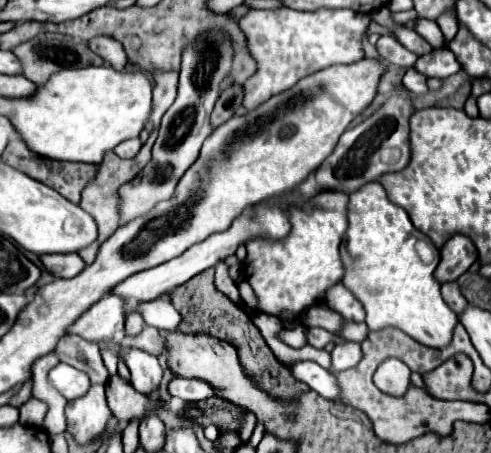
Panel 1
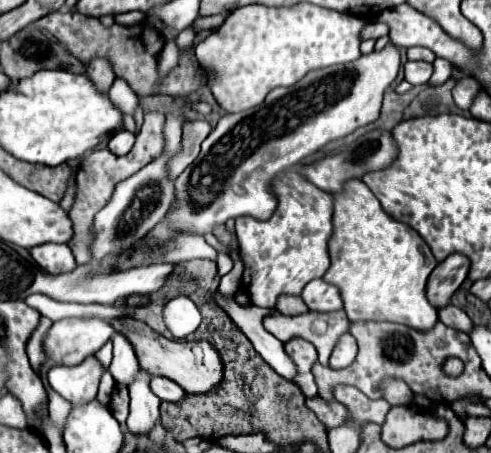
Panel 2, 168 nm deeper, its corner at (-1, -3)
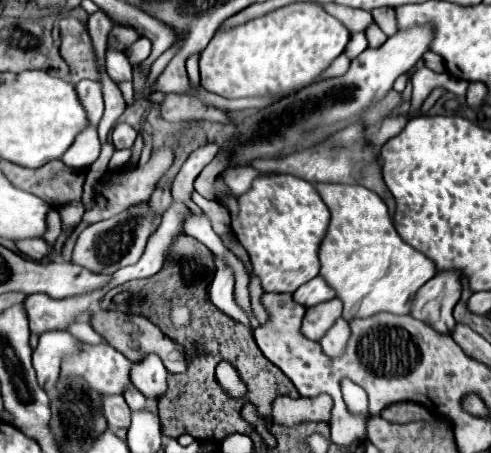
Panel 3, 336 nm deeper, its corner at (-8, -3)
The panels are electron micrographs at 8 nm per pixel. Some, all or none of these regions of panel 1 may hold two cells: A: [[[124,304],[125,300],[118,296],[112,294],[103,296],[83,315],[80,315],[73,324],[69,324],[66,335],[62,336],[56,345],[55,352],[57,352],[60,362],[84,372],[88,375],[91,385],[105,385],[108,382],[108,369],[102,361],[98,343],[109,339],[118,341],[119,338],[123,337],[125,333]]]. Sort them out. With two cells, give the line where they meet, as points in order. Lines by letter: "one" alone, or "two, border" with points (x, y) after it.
A: two, border (66, 335), (74, 334), (97, 343)

